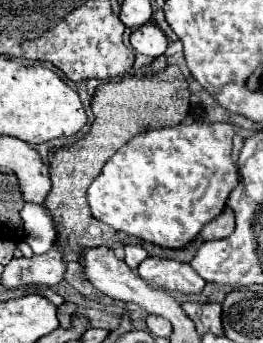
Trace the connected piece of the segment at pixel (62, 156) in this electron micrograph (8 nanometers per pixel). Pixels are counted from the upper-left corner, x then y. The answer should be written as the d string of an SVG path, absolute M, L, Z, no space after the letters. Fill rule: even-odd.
M169 65L159 75L145 75L145 77L123 77L119 83L103 83L97 87L95 97L91 101L91 111L95 115L95 121L91 129L73 143L71 147L57 149L49 159L49 177L51 177L51 191L45 199L45 207L49 209L53 221L57 239L55 245L59 251L69 249L77 255L81 255L85 249L91 247L109 247L115 249L117 245L139 243L137 239L119 233L105 223L99 223L87 205L87 189L93 183L93 179L101 173L103 165L109 161L109 157L125 145L135 135L147 131L147 129L159 129L159 127L173 127L179 125L187 111L189 111L189 89L187 81L177 65Z

